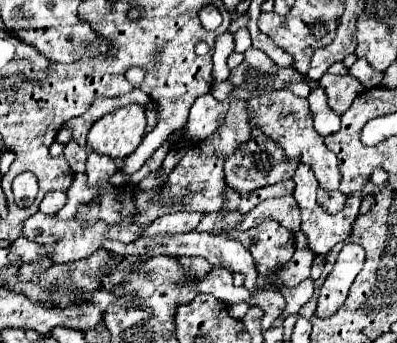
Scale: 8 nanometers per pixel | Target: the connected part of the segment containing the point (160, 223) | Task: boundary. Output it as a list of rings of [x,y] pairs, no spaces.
[[[177,211],[177,213],[167,213],[163,217],[157,217],[153,223],[143,227],[143,237],[153,237],[159,233],[187,233],[193,231],[197,227],[197,223],[201,221],[203,213],[185,213],[185,211]]]

